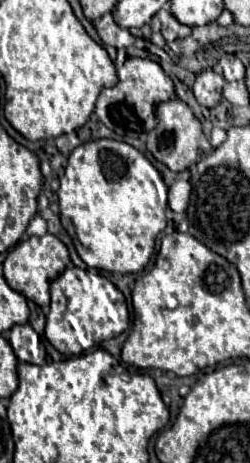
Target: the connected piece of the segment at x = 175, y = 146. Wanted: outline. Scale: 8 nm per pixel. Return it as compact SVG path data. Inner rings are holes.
M172 98L172 100L158 106L158 124L156 124L156 128L152 132L148 132L146 146L152 152L152 156L158 162L166 164L172 172L186 170L190 164L194 164L198 160L198 156L202 152L210 150L210 144L208 144L206 136L202 132L202 126L200 126L198 118L190 110L190 106L184 104L178 98Z

